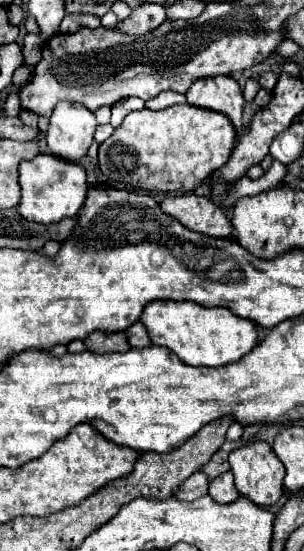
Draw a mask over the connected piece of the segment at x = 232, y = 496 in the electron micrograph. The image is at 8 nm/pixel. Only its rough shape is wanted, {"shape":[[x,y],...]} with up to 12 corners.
{"shape":[[233,474],[211,480],[209,496],[219,504],[237,500]]}

